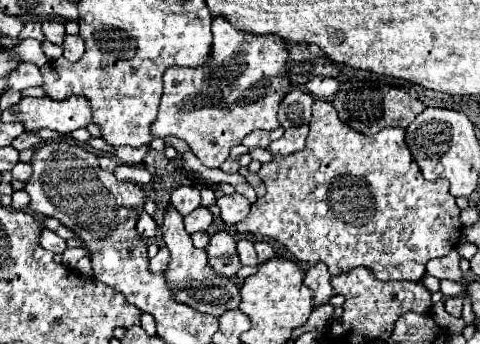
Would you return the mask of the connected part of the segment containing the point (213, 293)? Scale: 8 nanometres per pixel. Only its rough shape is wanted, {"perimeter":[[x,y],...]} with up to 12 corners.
{"perimeter":[[168,203],[164,271],[176,299],[220,317],[238,309],[240,287],[216,275]]}

